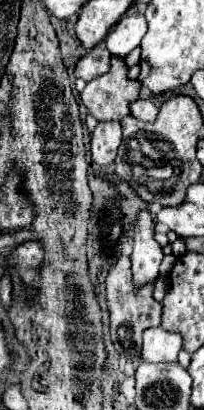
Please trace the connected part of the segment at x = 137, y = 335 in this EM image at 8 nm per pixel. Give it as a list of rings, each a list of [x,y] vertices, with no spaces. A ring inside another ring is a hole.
[[[121,254],[107,274],[105,288],[107,288],[107,306],[111,312],[111,326],[109,326],[111,340],[121,358],[137,360],[141,356],[141,334],[151,326],[159,326],[161,322],[161,304],[153,298],[155,282],[137,286],[131,274],[131,260]]]

